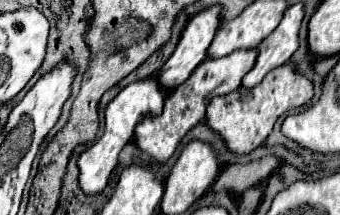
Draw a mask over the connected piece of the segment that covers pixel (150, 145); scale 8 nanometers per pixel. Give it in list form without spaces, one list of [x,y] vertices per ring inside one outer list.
[[[257,49],[233,51],[231,55],[225,55],[219,59],[205,59],[201,63],[201,67],[197,67],[193,71],[193,75],[181,87],[177,87],[175,91],[171,91],[167,95],[161,115],[149,117],[135,127],[137,147],[143,153],[147,153],[149,157],[153,157],[155,161],[165,163],[175,153],[175,149],[177,149],[179,141],[185,137],[185,133],[205,119],[205,109],[207,109],[209,101],[217,95],[225,95],[225,93],[231,93],[241,87],[241,79],[249,71],[249,67],[253,67],[255,59],[257,59]]]

